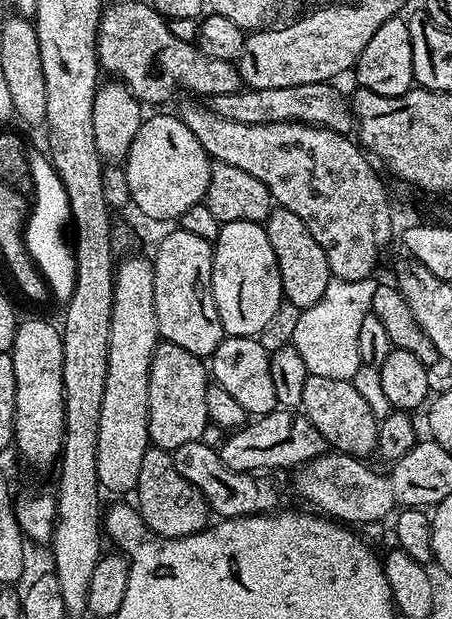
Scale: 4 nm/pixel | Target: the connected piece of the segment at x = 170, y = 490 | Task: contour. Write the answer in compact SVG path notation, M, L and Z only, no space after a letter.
M148 446L144 459L141 461L141 470L137 477L137 485L133 492L134 498L139 498L137 502L137 515L143 523L148 527L152 536L161 539L176 539L177 537L189 537L198 531L204 531L209 526L209 517L212 518L213 512L209 504L205 501L205 497L201 497L201 493L193 485L189 485L189 481L185 481L185 477L181 477L181 473L177 473L177 465L173 465L173 457L171 452L156 447Z

